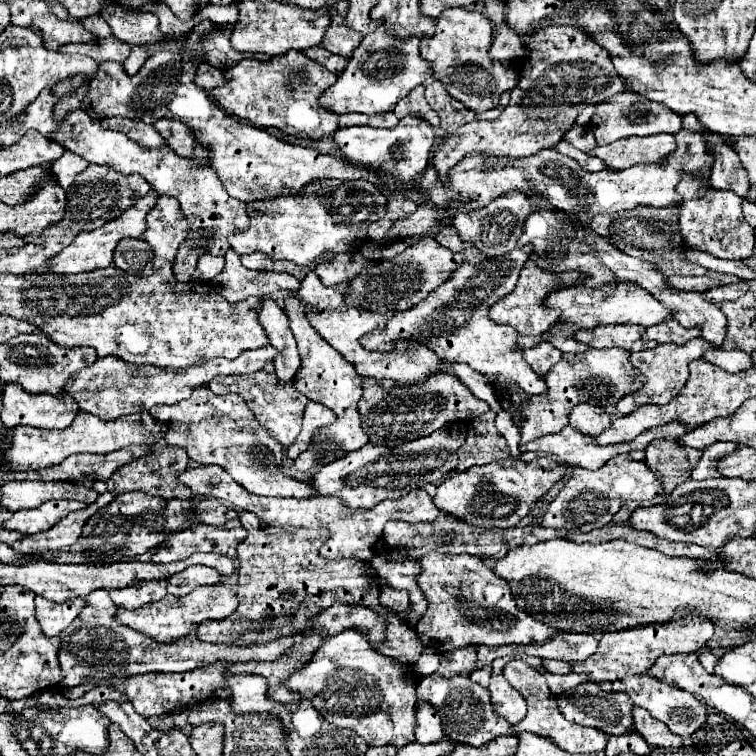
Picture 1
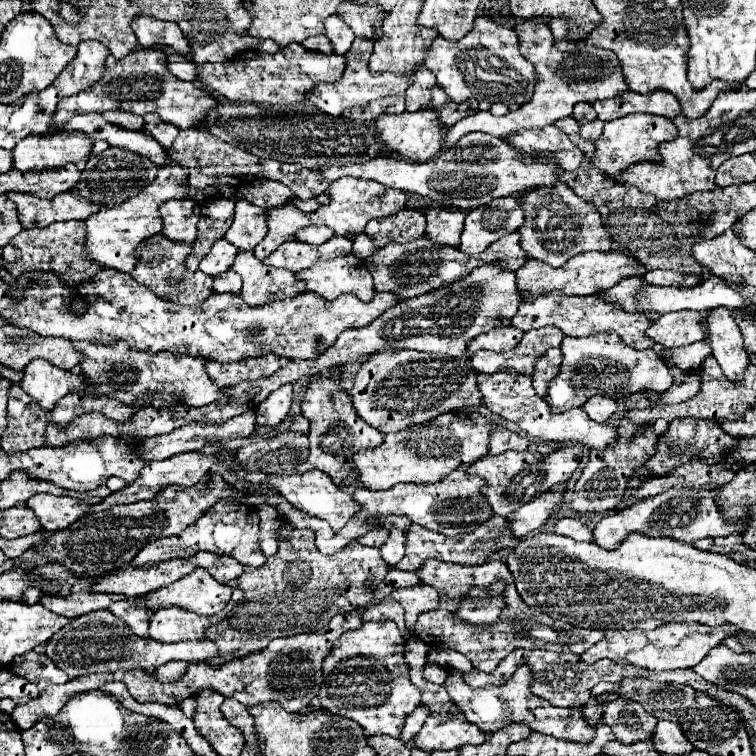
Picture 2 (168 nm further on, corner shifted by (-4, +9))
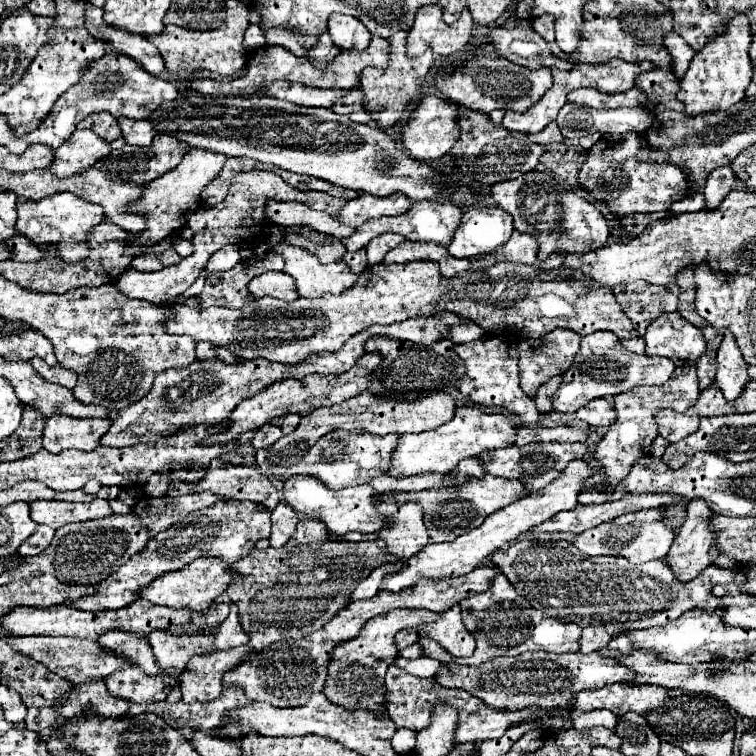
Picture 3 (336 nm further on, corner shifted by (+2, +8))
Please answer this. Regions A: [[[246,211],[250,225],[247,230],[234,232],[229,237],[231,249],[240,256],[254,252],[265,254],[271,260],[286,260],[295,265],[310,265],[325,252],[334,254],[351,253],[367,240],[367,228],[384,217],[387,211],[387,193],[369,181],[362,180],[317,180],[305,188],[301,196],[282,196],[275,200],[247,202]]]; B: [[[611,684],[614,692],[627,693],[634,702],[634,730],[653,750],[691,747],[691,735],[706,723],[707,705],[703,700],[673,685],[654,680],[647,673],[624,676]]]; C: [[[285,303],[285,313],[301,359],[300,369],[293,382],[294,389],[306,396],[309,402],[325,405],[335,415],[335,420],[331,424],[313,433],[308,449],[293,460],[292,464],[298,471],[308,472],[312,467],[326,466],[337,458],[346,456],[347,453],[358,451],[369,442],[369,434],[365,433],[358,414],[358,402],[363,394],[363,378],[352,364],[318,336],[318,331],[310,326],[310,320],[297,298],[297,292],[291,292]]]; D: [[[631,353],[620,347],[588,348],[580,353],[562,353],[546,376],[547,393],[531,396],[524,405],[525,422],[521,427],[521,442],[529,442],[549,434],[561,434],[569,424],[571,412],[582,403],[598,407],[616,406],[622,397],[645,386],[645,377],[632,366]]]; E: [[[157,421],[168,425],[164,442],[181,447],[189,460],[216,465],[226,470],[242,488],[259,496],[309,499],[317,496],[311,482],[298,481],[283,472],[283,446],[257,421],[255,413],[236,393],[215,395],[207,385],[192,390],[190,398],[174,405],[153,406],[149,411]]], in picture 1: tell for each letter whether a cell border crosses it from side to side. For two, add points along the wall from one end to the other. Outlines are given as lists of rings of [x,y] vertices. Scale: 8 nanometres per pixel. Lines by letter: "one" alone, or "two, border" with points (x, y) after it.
A: one
B: two, border (635, 706), (643, 708), (675, 734), (690, 738)
C: one
D: one
E: one

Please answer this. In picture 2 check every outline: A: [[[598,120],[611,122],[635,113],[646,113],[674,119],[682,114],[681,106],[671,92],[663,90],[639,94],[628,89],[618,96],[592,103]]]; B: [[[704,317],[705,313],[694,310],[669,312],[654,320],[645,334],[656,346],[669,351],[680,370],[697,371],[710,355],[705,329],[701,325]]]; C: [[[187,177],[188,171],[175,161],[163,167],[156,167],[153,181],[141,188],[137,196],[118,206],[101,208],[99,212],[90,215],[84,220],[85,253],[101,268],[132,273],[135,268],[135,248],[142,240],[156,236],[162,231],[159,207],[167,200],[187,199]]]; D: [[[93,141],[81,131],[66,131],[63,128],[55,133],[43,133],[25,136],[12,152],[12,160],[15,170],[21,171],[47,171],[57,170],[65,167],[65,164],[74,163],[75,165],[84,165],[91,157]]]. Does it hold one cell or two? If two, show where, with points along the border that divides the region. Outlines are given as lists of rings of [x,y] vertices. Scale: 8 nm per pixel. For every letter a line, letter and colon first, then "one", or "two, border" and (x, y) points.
A: one
B: two, border (704, 340), (673, 347), (669, 351)
C: one
D: one

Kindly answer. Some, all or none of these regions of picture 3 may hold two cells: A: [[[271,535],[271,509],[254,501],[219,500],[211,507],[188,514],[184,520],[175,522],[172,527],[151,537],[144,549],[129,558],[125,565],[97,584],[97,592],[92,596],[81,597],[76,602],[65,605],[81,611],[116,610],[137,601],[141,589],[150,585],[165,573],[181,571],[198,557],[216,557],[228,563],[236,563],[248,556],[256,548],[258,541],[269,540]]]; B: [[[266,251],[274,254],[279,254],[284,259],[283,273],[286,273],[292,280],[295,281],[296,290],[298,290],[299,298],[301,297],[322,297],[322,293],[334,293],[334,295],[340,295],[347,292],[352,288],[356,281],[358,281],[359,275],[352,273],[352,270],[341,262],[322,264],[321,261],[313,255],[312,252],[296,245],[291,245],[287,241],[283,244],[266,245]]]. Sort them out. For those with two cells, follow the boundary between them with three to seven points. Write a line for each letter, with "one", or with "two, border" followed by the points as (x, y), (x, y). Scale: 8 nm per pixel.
A: one
B: one

